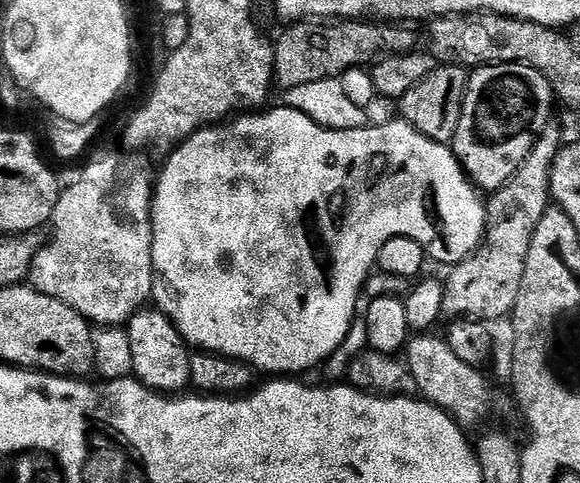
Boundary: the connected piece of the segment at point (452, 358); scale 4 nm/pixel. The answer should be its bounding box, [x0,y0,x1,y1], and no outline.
[404,335,494,427]

